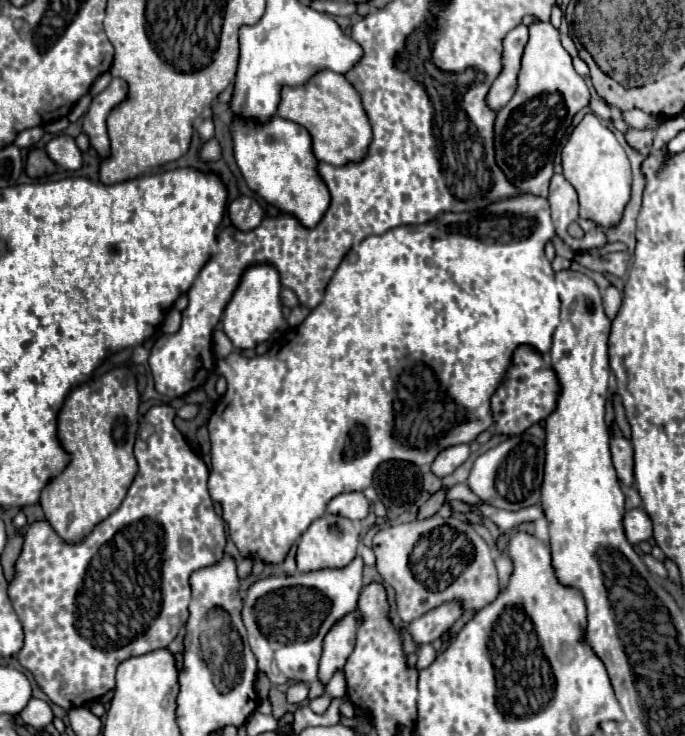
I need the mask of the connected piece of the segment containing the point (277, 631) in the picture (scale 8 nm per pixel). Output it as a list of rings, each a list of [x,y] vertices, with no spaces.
[[[356,556],[346,568],[266,576],[246,590],[242,620],[248,630],[248,644],[258,660],[258,670],[264,672],[274,686],[296,680],[310,684],[312,698],[324,692],[318,680],[322,642],[334,624],[356,610],[362,588],[362,568],[364,562]]]

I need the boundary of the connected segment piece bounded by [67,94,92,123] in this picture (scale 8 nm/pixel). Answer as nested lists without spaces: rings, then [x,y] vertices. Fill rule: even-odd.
[[[90,94],[83,96],[72,108],[70,114],[68,114],[67,118],[69,122],[76,122],[81,116],[83,116],[87,112],[91,101],[92,97],[90,96]]]

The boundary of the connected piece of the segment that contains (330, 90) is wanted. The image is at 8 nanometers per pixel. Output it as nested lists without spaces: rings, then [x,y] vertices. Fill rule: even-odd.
[[[320,70],[318,74],[308,78],[308,82],[304,86],[296,86],[296,88],[284,86],[280,96],[282,96],[282,100],[278,104],[278,116],[286,118],[286,120],[292,120],[292,122],[304,126],[310,132],[312,152],[320,162],[342,166],[346,162],[358,162],[358,160],[364,158],[366,148],[372,140],[372,128],[370,128],[370,122],[368,122],[366,112],[362,108],[358,92],[354,90],[354,86],[342,74],[336,74],[332,70]]]

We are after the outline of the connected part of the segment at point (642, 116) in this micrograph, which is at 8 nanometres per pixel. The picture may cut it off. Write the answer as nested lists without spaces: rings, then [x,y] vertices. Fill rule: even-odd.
[[[638,108],[628,110],[628,112],[622,112],[622,118],[624,118],[624,122],[626,122],[630,128],[636,128],[636,130],[648,128],[648,130],[656,132],[658,126],[662,124],[662,120],[660,120],[658,116],[652,116],[652,114],[648,114],[648,112],[644,112],[644,110],[638,110]]]

